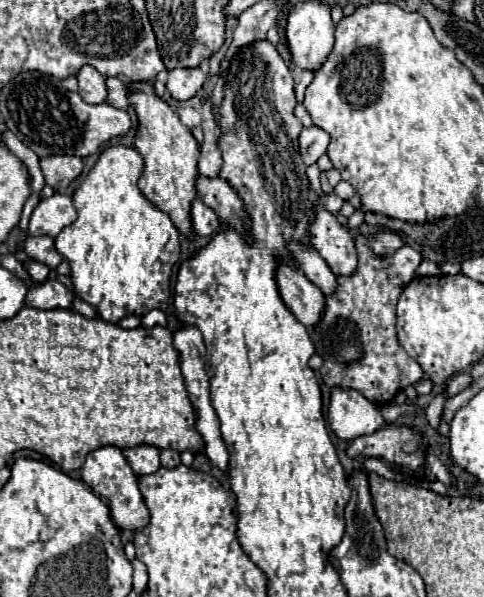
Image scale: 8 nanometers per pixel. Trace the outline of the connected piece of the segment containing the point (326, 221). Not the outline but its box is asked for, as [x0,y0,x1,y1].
[310,206,358,276]

